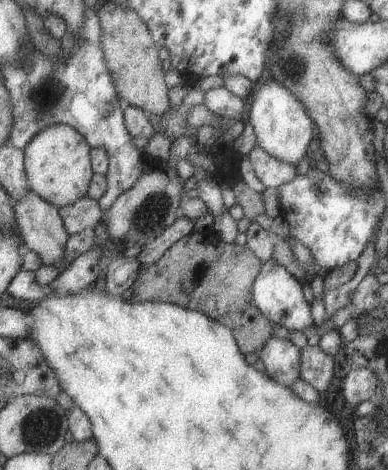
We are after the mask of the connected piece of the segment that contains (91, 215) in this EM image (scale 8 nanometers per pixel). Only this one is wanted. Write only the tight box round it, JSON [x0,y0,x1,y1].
[58,197,103,236]

